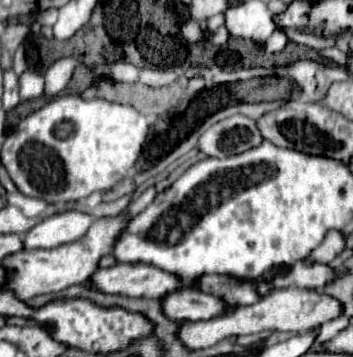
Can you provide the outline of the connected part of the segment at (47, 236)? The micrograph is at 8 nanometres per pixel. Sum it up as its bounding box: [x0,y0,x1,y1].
[23,210,91,248]

